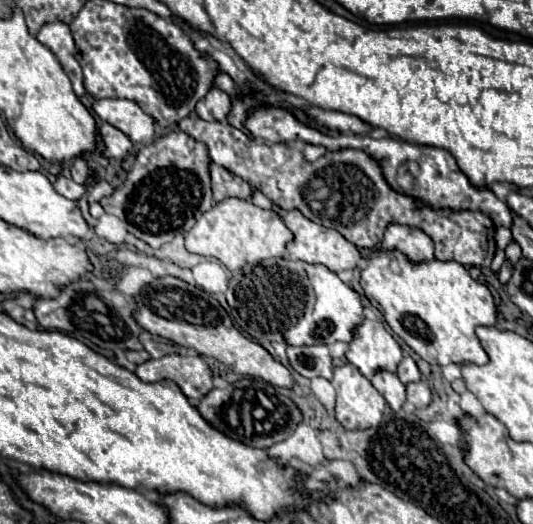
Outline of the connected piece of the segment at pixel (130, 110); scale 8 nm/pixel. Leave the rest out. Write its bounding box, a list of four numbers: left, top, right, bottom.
[91,99,153,143]

